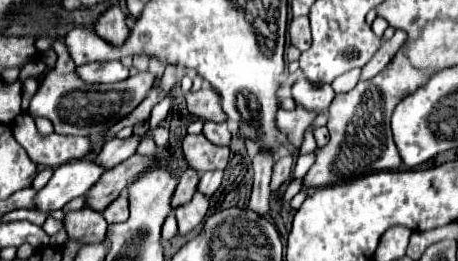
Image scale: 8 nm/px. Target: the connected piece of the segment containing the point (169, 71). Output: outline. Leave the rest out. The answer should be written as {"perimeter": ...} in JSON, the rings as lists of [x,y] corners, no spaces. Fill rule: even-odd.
{"perimeter":[[[166,66],[166,72],[164,72],[161,79],[161,88],[165,91],[169,91],[174,84],[176,84],[176,70],[178,66]]]}

